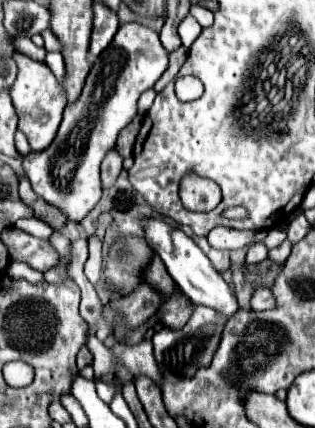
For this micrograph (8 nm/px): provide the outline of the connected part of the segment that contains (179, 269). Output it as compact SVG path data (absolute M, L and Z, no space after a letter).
M148 219L144 221L144 229L146 229L146 241L148 245L158 251L160 259L164 261L170 277L176 281L176 285L186 293L186 297L190 297L190 301L194 305L204 305L210 309L216 309L218 315L230 319L238 309L238 299L232 293L230 285L224 281L224 277L216 271L216 267L212 265L212 261L204 255L204 251L180 229L170 227L168 223L164 223L162 219Z

